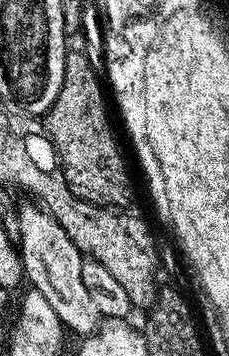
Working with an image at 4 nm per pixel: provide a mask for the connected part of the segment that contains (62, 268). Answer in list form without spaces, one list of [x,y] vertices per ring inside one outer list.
[[[31,204],[20,205],[17,210],[20,228],[17,244],[24,277],[32,283],[34,291],[42,294],[68,331],[73,330],[78,336],[93,334],[102,316],[83,281],[83,254],[74,246],[55,217],[38,205]]]

